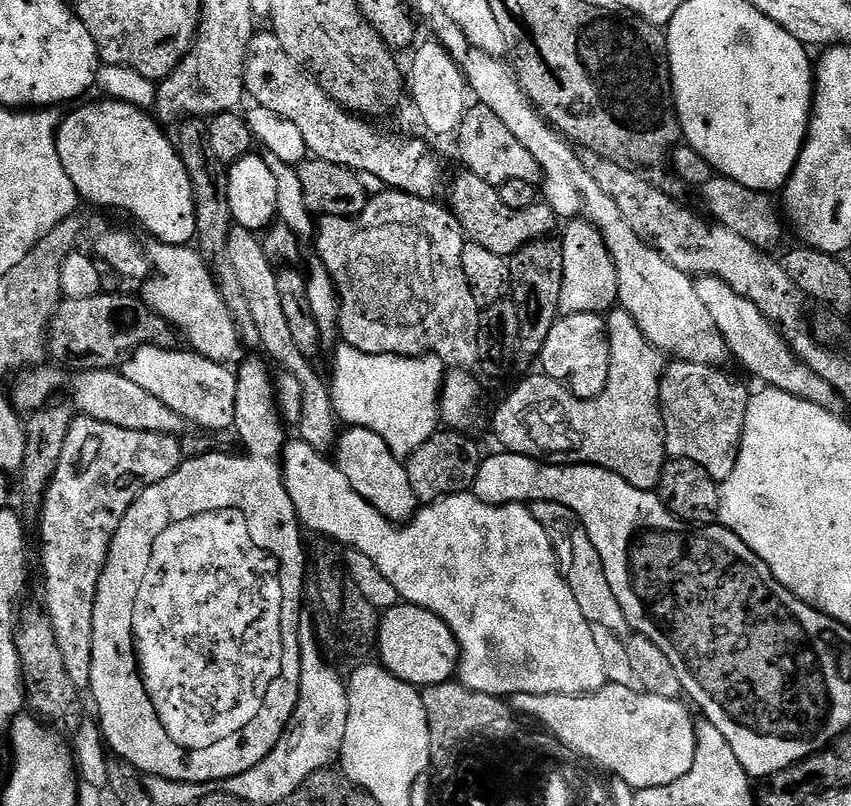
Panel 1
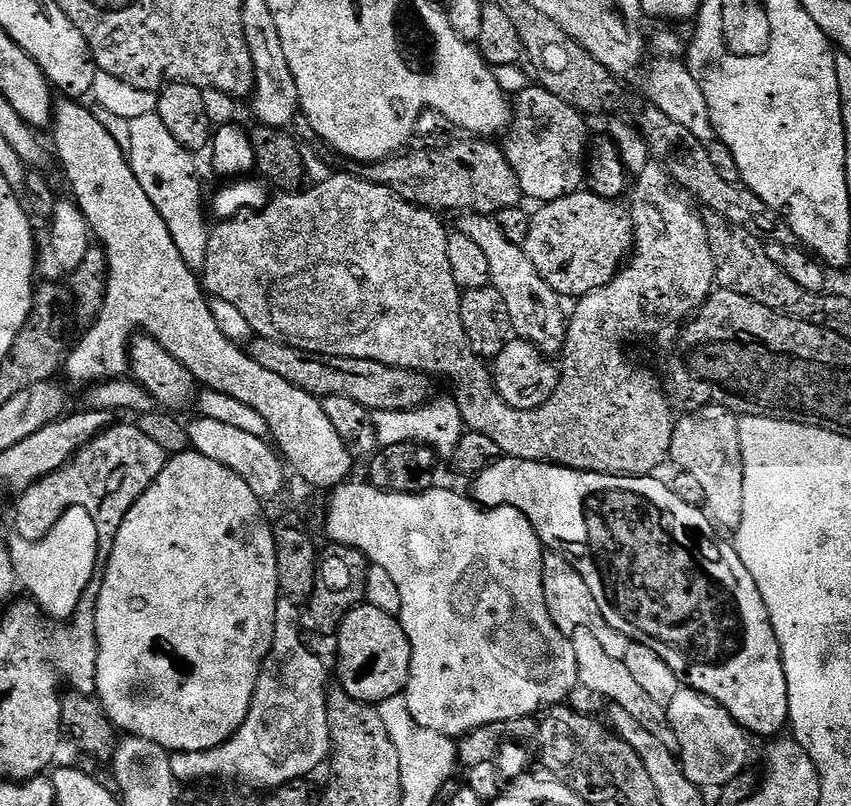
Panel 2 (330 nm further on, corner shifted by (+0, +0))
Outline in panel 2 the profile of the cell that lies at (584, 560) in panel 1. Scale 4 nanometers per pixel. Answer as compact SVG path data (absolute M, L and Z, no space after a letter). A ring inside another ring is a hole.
M556 550L549 551L544 558L544 593L550 616L564 636L572 637L579 628L590 630L590 634L594 634L594 638L602 642L602 647L606 649L606 654L610 654L610 658L626 658L626 650L630 650L633 641L614 630L610 622L606 622L594 594L590 594L590 586L586 586L586 578L582 578L582 574L567 556Z

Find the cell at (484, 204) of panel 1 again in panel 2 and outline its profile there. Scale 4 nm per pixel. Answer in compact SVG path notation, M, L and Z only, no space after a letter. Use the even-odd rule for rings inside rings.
M581 190L557 200L547 201L541 207L544 209L533 215L530 238L522 246L524 253L530 258L530 262L534 262L538 274L542 274L542 278L546 278L548 285L562 298L588 296L594 290L608 285L625 267L634 251L636 230L629 209L625 205L623 208L622 204L600 197L592 191Z

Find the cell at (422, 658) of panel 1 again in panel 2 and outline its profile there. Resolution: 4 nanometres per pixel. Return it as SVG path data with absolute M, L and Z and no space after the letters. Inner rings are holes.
M364 602L350 609L342 625L344 637L340 640L340 680L345 692L363 704L379 706L384 700L401 695L408 687L408 679L412 677L412 647L402 630L397 617L386 614L386 610L378 610L373 604Z

